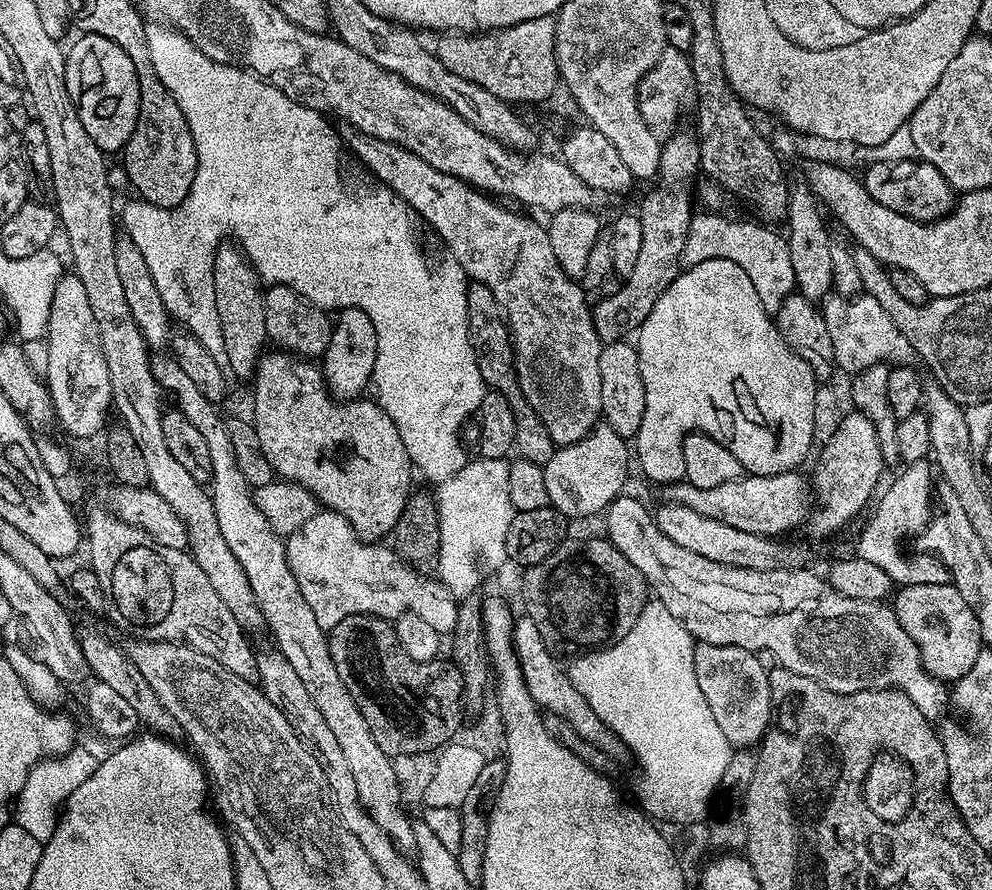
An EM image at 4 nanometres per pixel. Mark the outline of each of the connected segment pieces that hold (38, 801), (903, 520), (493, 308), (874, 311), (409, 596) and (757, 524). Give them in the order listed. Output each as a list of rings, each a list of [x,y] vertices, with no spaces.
[[[74,746],[68,752],[61,752],[60,755],[47,760],[39,760],[30,770],[26,778],[26,786],[22,786],[19,796],[14,801],[14,822],[22,826],[22,830],[28,831],[34,838],[42,842],[54,834],[56,822],[60,818],[64,803],[94,774],[98,763],[98,756],[95,756],[88,748]]]
[[[921,462],[907,465],[903,470],[905,472],[896,480],[896,488],[886,489],[887,487],[885,487],[879,493],[879,499],[875,501],[876,509],[874,509],[874,504],[871,509],[872,517],[869,518],[868,525],[860,532],[860,541],[854,548],[855,555],[866,558],[866,562],[874,562],[874,566],[886,570],[886,574],[890,574],[892,581],[900,586],[906,584],[950,584],[952,582],[951,569],[947,568],[941,560],[937,560],[935,555],[907,556],[900,549],[900,540],[922,531],[927,524],[929,527],[928,507],[934,504],[933,465]]]
[[[469,283],[466,314],[468,315],[468,337],[484,383],[491,391],[502,393],[506,402],[510,402],[510,410],[514,410],[514,434],[516,435],[514,448],[519,459],[543,466],[546,462],[550,462],[558,445],[550,438],[550,430],[542,426],[542,418],[534,414],[530,402],[526,400],[526,394],[522,394],[522,386],[516,377],[516,356],[512,352],[512,334],[508,330],[508,321],[505,320],[494,294],[490,294],[485,284]]]
[[[832,294],[823,301],[822,311],[826,330],[830,334],[830,346],[834,346],[834,365],[847,374],[855,374],[875,364],[908,366],[913,363],[914,353],[910,342],[894,326],[894,318],[882,310],[873,296],[840,296]]]
[[[317,510],[314,518],[309,518],[286,537],[284,549],[290,570],[294,570],[294,578],[298,578],[302,598],[306,598],[310,610],[314,610],[314,618],[318,618],[318,626],[330,630],[338,626],[342,618],[354,614],[381,616],[392,622],[404,612],[413,612],[430,622],[434,630],[451,633],[456,624],[457,597],[452,596],[439,579],[414,571],[385,544],[363,540],[342,514],[327,510]]]
[[[799,471],[769,476],[745,474],[734,482],[710,486],[710,490],[702,490],[687,482],[666,484],[662,488],[663,499],[670,504],[690,506],[690,510],[698,510],[698,514],[726,522],[726,526],[734,526],[737,530],[746,530],[746,534],[780,538],[788,534],[784,532],[794,531],[803,520],[805,523],[814,507],[814,493],[809,477],[800,475]]]

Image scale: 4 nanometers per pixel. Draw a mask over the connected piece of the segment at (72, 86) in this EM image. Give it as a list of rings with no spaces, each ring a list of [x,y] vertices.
[[[93,32],[77,35],[72,49],[69,47],[65,58],[65,84],[69,96],[76,104],[82,126],[103,153],[119,153],[128,144],[130,134],[138,118],[140,95],[138,94],[138,74],[130,54]]]

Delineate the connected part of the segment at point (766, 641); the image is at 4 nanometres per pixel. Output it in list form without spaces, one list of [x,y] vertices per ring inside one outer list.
[[[621,494],[608,503],[607,509],[602,516],[602,519],[604,519],[604,528],[608,531],[605,532],[606,539],[608,539],[625,558],[630,562],[634,562],[634,566],[638,566],[638,574],[642,574],[642,578],[646,578],[651,595],[655,597],[659,604],[666,606],[666,610],[670,610],[670,614],[674,614],[674,618],[678,618],[678,622],[682,622],[682,626],[686,626],[688,633],[699,641],[699,643],[717,644],[718,646],[738,646],[739,648],[745,648],[757,654],[769,652],[770,654],[774,654],[776,664],[779,665],[779,667],[784,667],[781,669],[783,669],[785,673],[793,676],[812,678],[814,681],[821,683],[822,686],[828,687],[832,691],[854,692],[874,690],[875,688],[898,688],[909,696],[910,702],[914,702],[914,706],[918,706],[918,710],[922,710],[922,714],[927,720],[933,722],[939,721],[938,718],[943,714],[944,707],[949,707],[950,692],[946,687],[945,681],[937,680],[936,677],[926,671],[924,663],[922,662],[922,654],[918,650],[914,638],[910,638],[910,634],[906,634],[906,630],[902,630],[902,622],[898,622],[895,611],[893,611],[887,603],[879,600],[862,602],[862,598],[846,598],[846,594],[838,594],[838,590],[834,590],[823,575],[815,576],[814,573],[808,572],[809,569],[807,567],[779,568],[778,570],[750,570],[749,568],[726,566],[722,562],[710,562],[710,558],[702,558],[702,554],[693,554],[691,550],[686,550],[684,547],[678,546],[678,542],[670,542],[670,538],[666,538],[666,534],[662,534],[662,530],[658,530],[650,508],[648,512],[647,506],[644,505],[638,497],[628,495],[629,494]]]

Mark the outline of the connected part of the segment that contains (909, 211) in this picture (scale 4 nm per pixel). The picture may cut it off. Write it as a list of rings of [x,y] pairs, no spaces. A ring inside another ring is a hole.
[[[919,159],[891,162],[880,160],[877,164],[867,165],[863,170],[862,179],[870,198],[874,198],[874,202],[882,202],[882,206],[889,210],[894,210],[894,214],[902,214],[911,220],[940,220],[952,211],[958,199],[950,182],[942,178],[940,171]]]

